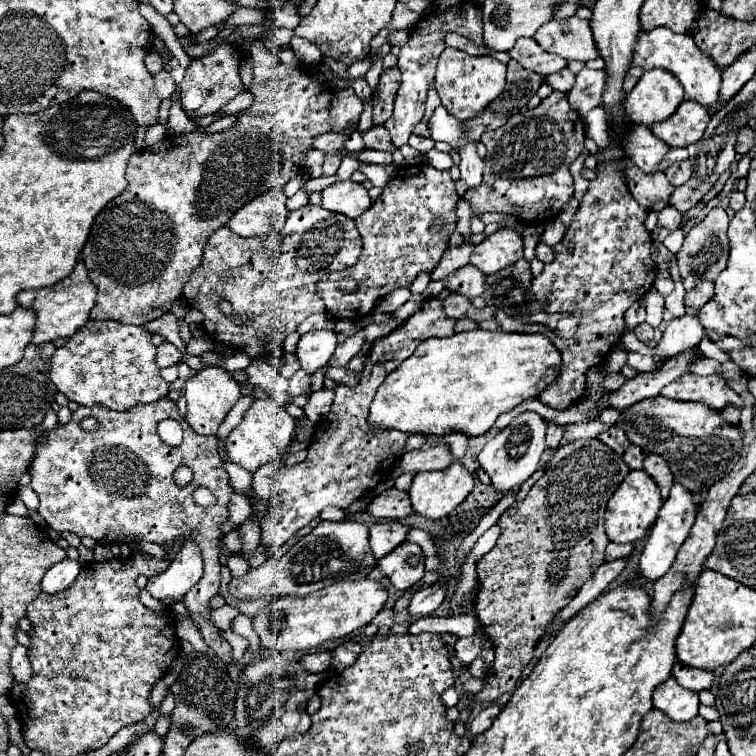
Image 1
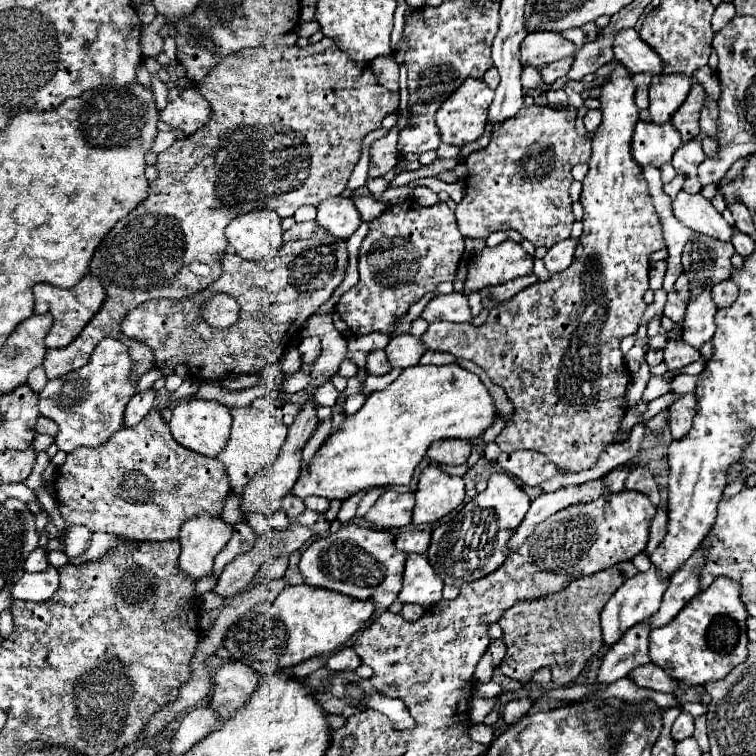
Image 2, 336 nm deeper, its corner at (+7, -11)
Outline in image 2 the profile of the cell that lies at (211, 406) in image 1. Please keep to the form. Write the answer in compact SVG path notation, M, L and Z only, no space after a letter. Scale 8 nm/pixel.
M190 397L172 407L170 433L182 447L188 447L194 453L200 453L206 457L216 457L226 447L226 441L230 437L230 427L232 427L230 409L218 401Z

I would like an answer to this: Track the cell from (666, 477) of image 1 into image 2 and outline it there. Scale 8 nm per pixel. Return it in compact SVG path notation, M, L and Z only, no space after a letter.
M636 467L636 469L630 473L630 477L626 479L626 489L648 495L650 501L652 501L652 505L656 505L656 507L658 507L658 503L660 503L658 485L656 485L656 481L654 481L654 475L652 475L646 467Z

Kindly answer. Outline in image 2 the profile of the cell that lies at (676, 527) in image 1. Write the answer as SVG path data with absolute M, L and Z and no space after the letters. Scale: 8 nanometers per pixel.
M650 567L646 573L638 573L632 579L626 579L624 585L612 595L612 599L604 605L602 609L602 637L604 637L604 645L614 645L630 627L634 627L636 623L648 619L650 615L654 615L660 607L662 595L668 587L668 581L660 581L656 567Z

